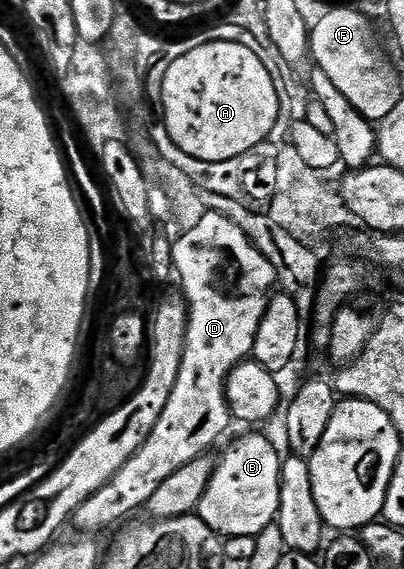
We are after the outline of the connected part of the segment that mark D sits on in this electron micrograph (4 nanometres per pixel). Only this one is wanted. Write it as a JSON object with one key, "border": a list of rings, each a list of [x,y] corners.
{"border":[[[207,210],[202,221],[194,229],[190,229],[190,233],[186,233],[180,240],[173,242],[172,253],[175,274],[178,276],[178,287],[184,290],[182,298],[188,305],[188,332],[184,338],[184,352],[182,353],[182,365],[178,369],[178,381],[174,381],[174,389],[166,401],[166,409],[162,409],[162,417],[158,417],[158,425],[154,425],[150,437],[146,437],[146,441],[140,446],[138,453],[134,453],[134,457],[130,457],[130,461],[126,461],[126,465],[122,465],[122,469],[118,469],[118,473],[114,473],[114,477],[106,485],[102,485],[102,489],[98,489],[98,493],[94,493],[94,497],[87,499],[72,514],[71,522],[76,523],[77,532],[100,533],[96,531],[102,530],[103,527],[114,526],[119,519],[126,518],[131,511],[136,511],[139,507],[141,510],[150,501],[150,497],[154,497],[154,489],[158,489],[158,485],[162,485],[162,481],[166,481],[166,477],[178,473],[178,469],[182,469],[182,465],[190,465],[190,461],[207,456],[208,450],[227,433],[228,426],[233,426],[232,411],[228,407],[228,374],[251,356],[254,349],[254,337],[258,337],[258,325],[262,325],[262,317],[268,308],[268,300],[272,298],[274,288],[278,283],[276,270],[272,262],[252,244],[250,237],[246,237],[246,233],[242,233],[242,229],[238,229],[238,225],[234,225],[234,221],[230,217],[217,211]]]}

